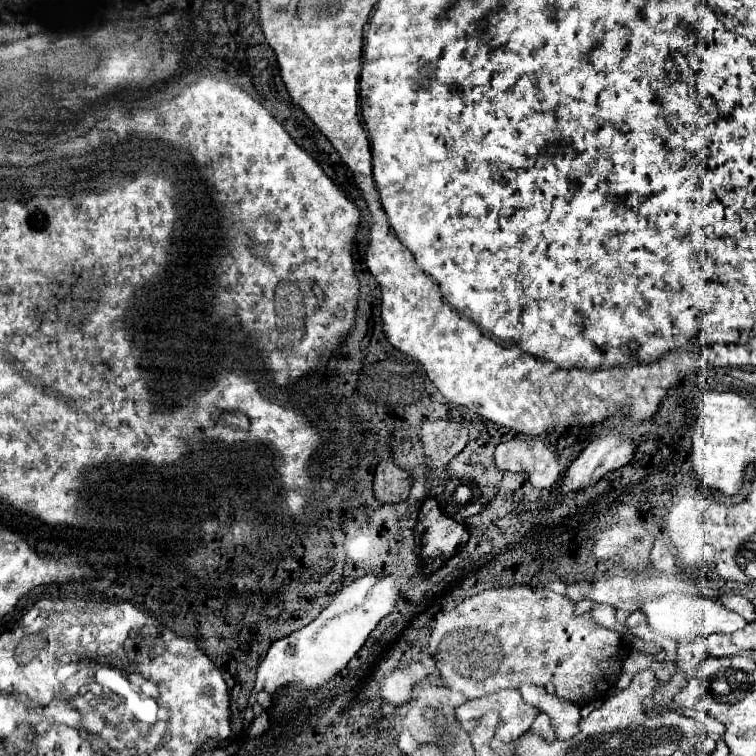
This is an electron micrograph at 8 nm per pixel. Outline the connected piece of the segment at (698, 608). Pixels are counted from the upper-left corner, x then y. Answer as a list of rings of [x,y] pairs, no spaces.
[[[667,594],[649,602],[643,602],[641,612],[647,614],[647,624],[649,628],[665,638],[671,638],[675,642],[693,642],[699,636],[709,636],[709,634],[731,634],[739,628],[743,628],[747,624],[745,618],[741,618],[739,614],[725,610],[721,604],[701,598],[701,596],[681,596],[681,594]]]

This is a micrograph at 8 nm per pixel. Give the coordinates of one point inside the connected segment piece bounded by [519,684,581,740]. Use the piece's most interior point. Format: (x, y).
(565, 716)

